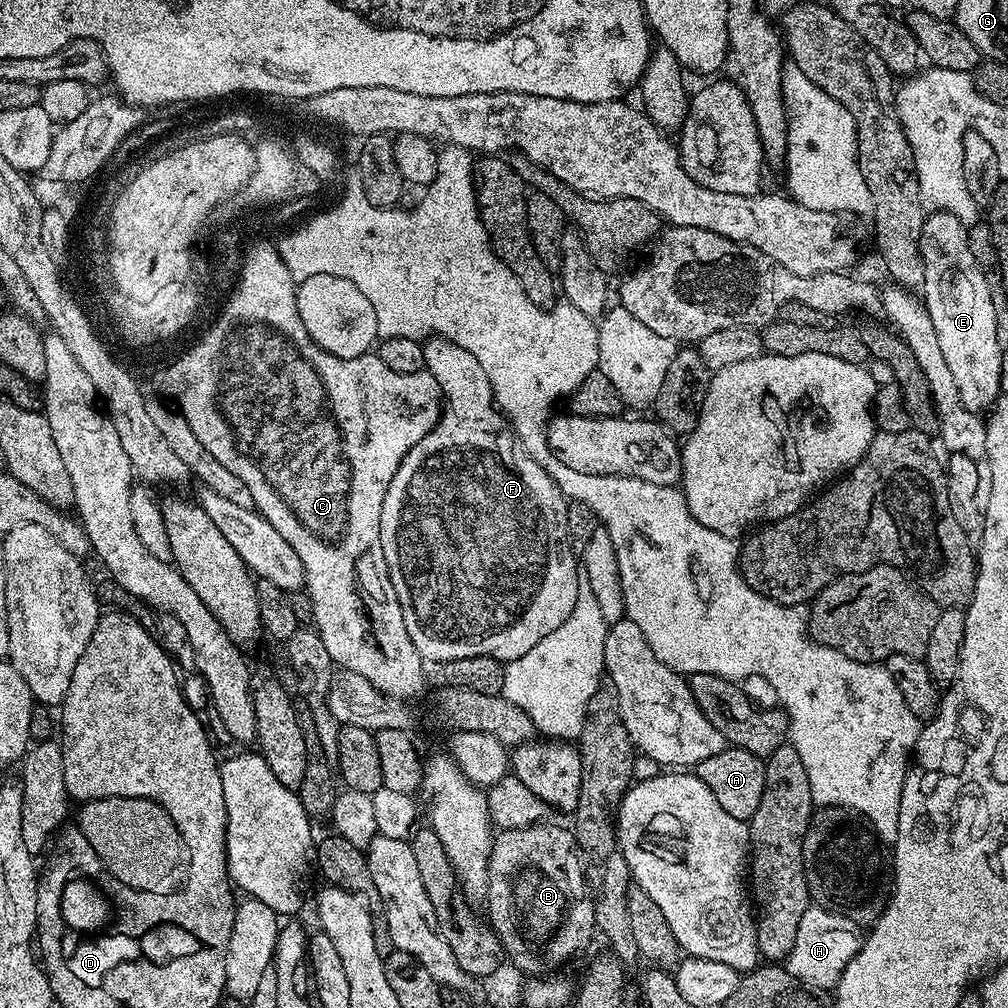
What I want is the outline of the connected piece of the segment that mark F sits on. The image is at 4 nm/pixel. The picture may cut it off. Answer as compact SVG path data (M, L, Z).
M435 334L429 335L423 341L423 346L425 369L438 382L444 401L440 421L432 427L430 434L426 434L426 438L422 438L422 442L418 442L418 446L408 451L406 458L402 458L390 482L390 490L386 492L386 498L382 502L382 554L386 558L394 594L398 594L398 606L402 606L406 632L410 634L410 640L414 642L425 661L431 662L435 656L444 660L493 656L498 661L509 662L520 658L527 650L528 644L533 644L547 628L555 628L554 622L566 622L566 618L570 618L570 610L574 610L574 602L578 602L578 586L582 572L578 567L577 553L568 539L568 500L554 482L554 478L550 478L550 474L546 474L546 470L538 466L538 462L534 462L530 454L526 454L522 442L516 439L512 425L492 399L490 378L486 378L486 370L482 370L478 358L474 358L474 354L467 350L462 350L462 346L458 346L454 341Z

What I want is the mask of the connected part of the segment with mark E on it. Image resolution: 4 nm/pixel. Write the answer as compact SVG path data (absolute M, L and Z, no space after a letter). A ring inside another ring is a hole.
M933 211L925 215L922 234L922 301L936 330L943 357L954 377L963 406L980 414L1000 398L1003 345L997 334L997 314L984 271L970 254L968 228L954 214Z

